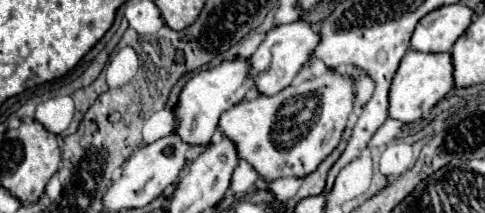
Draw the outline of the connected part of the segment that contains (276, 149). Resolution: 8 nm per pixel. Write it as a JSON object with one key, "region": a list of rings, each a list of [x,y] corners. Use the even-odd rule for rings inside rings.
{"region":[[[328,69],[324,75],[306,79],[300,85],[290,85],[282,89],[276,95],[258,95],[252,101],[242,101],[228,109],[218,123],[218,129],[236,141],[236,149],[240,153],[240,159],[246,159],[252,163],[252,167],[266,179],[274,181],[278,177],[288,175],[308,175],[312,173],[328,153],[340,143],[342,131],[346,129],[348,117],[354,111],[354,87],[350,77],[338,73],[336,69]]]}

